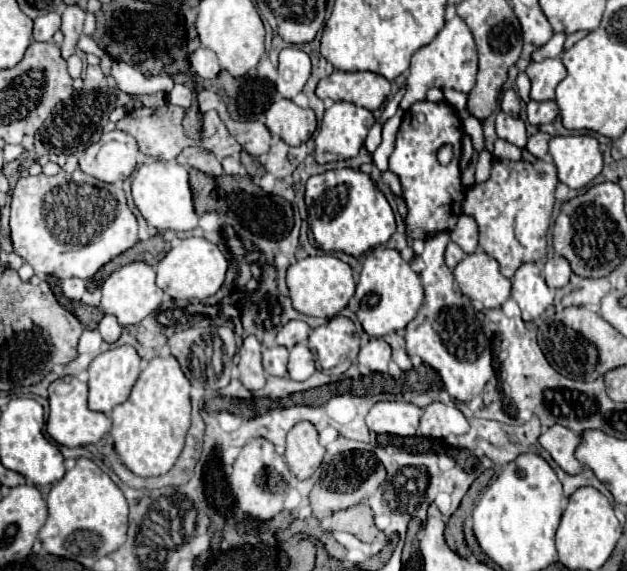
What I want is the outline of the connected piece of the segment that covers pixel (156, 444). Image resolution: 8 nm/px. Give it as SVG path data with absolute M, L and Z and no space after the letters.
M173 356L153 358L139 374L127 402L111 412L111 436L123 464L137 476L163 476L177 462L191 424L191 384Z

